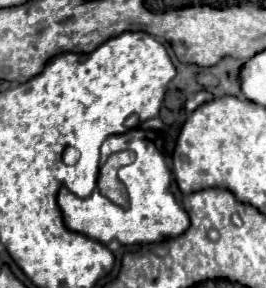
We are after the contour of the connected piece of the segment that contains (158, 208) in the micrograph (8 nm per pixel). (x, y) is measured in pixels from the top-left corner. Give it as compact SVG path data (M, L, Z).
M132 128L126 134L108 136L102 144L102 162L106 162L110 154L122 150L132 150L136 154L136 162L122 168L120 172L120 178L128 190L128 208L116 206L100 190L94 190L88 198L78 198L66 188L62 188L58 192L58 206L62 208L64 224L70 230L94 238L102 244L108 244L112 240L118 240L120 244L154 244L186 232L190 220L184 208L176 202L174 194L170 192L172 174L164 162L160 134L154 130Z

